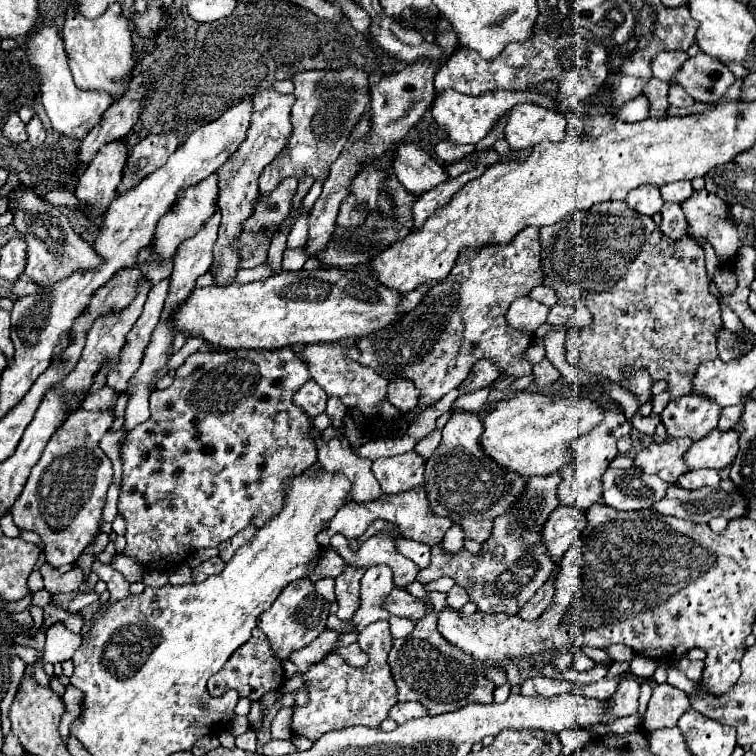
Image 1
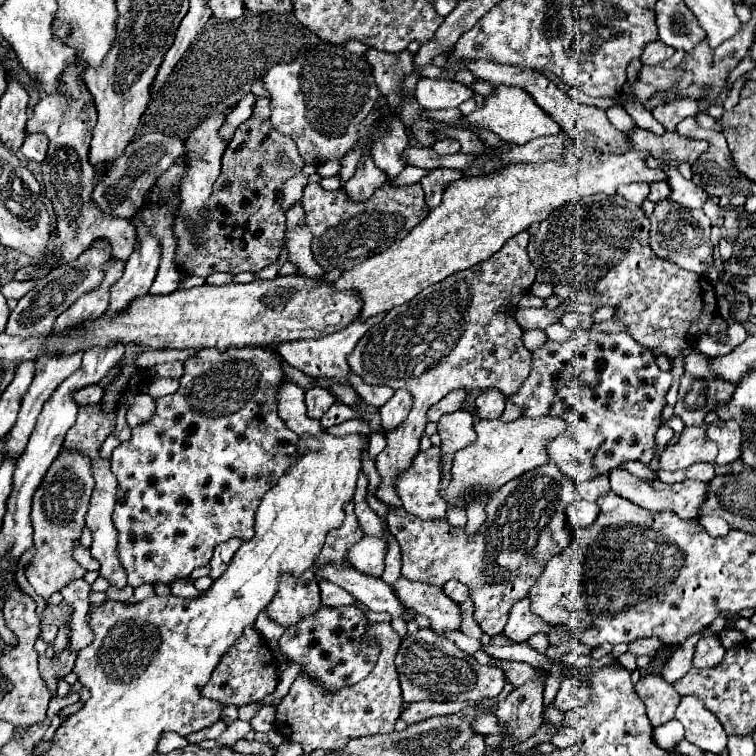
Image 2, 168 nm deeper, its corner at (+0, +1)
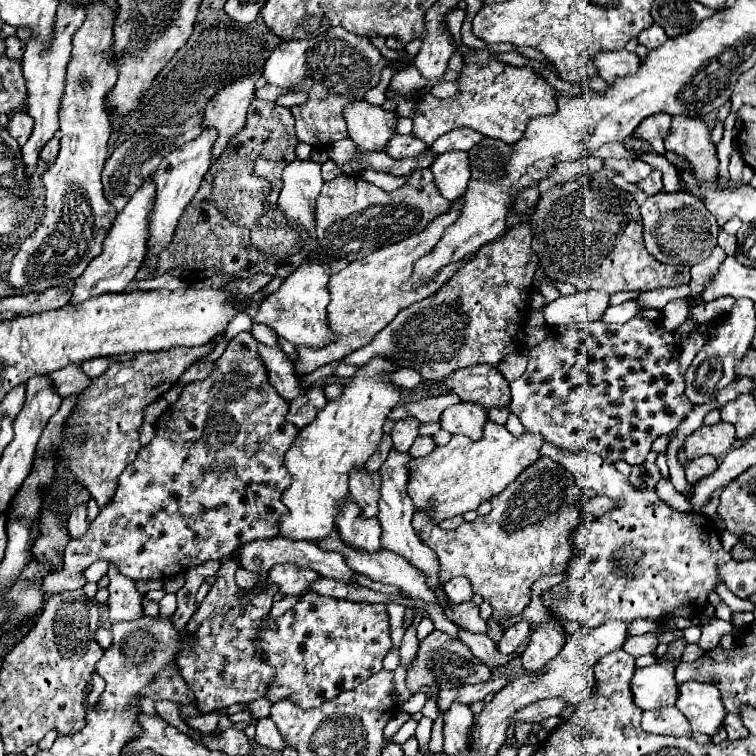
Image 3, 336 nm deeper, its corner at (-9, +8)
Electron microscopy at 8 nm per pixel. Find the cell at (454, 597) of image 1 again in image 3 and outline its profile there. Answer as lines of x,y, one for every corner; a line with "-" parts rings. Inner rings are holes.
453,577
449,579
449,583
443,585
443,591
447,595
447,599
451,603
463,603
463,601
471,601
473,591
471,591
471,583
465,577

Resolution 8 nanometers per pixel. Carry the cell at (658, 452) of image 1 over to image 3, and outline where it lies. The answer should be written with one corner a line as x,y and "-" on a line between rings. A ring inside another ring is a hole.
717,423
717,425
701,425
693,435
685,441
685,451
689,459
701,457
701,455
725,455
735,443
735,427
729,423

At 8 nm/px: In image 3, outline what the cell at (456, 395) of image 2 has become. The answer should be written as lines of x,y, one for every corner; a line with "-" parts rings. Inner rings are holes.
443,393
443,395
433,395
433,397
423,398
418,402
411,402
402,406
395,406
393,413
389,415
393,420
405,419
405,417
414,417
419,423
435,423
439,421
441,413
459,403
461,399
453,393

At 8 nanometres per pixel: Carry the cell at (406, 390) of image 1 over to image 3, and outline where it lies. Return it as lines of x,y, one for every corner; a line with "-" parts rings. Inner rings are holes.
403,419
403,421
395,421
395,427
391,431
393,437
393,449
399,453
407,453
409,447
413,445
413,441
417,439
417,419

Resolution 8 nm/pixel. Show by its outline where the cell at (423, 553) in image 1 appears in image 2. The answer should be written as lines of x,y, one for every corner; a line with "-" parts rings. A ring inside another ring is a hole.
364,472
358,474
358,484
356,484
356,494
354,494
354,506
356,506
356,518
360,522
360,528
364,530
364,534
368,536
378,536
384,538
386,536
386,526
384,520
368,506
366,502
366,486
368,486
368,478

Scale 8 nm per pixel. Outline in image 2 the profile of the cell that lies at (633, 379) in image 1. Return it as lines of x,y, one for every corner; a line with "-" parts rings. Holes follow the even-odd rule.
578,330
568,342
546,342
540,350
532,352
532,372
512,396
522,408
524,416
554,414
568,422
568,430
548,442
548,456
558,470
574,484
578,480
592,480
618,468
624,460
638,460
642,452
654,448
654,434
660,426
660,412
666,406
666,392
672,384
672,374
662,372
650,352
638,346
628,334
606,334
598,330

